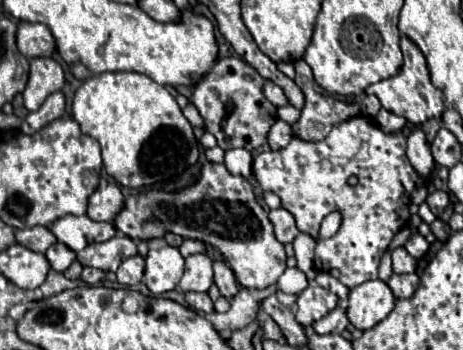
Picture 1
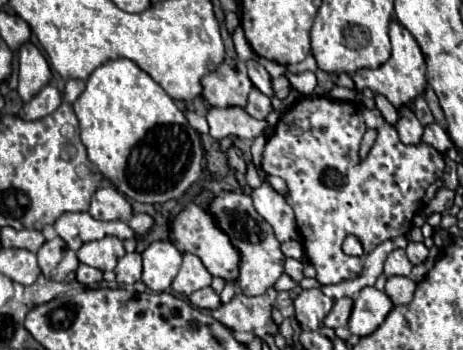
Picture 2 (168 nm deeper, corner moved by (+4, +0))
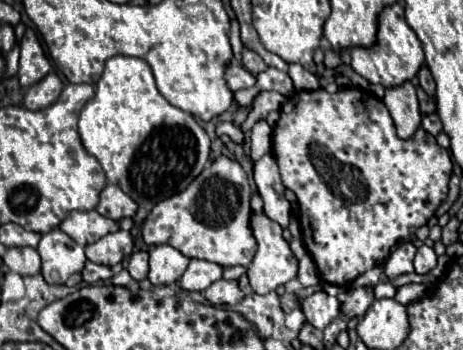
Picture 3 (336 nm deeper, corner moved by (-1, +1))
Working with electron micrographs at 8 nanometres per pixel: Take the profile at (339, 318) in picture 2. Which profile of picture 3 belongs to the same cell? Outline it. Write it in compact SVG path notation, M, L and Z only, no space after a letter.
M351 287L339 299L341 299L341 313L347 319L351 319L351 317L363 317L375 297L371 287L359 287L359 289Z

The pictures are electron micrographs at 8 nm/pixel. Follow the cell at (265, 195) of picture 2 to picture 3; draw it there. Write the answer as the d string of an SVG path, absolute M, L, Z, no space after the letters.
M271 153L263 155L255 167L253 167L253 173L255 173L255 185L259 189L259 195L265 203L263 211L269 219L277 221L283 229L289 227L289 217L291 217L291 205L285 197L285 187L281 183L281 177L279 177L279 171L277 171L277 163L275 163L275 157Z

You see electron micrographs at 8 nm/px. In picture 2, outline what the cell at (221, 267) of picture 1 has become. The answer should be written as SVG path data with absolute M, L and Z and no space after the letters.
M188 202L188 204L178 212L178 216L174 218L172 228L170 228L170 236L172 236L174 246L176 246L182 254L190 252L190 254L198 256L212 276L220 276L220 278L224 278L224 280L236 280L236 278L238 278L240 252L232 246L228 234L222 232L222 228L218 226L216 218L208 212L206 206L196 204L196 202Z

